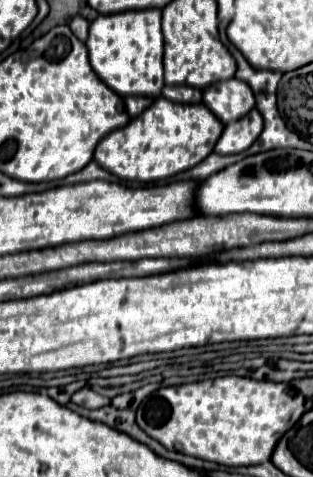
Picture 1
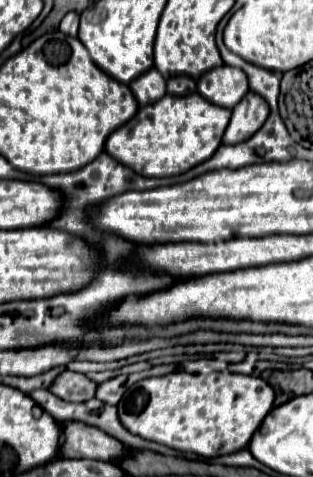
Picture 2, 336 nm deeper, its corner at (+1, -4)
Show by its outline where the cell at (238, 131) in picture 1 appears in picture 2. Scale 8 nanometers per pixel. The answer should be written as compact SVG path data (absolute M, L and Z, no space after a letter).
M249 91L243 97L243 101L239 101L239 105L235 105L233 109L233 117L223 135L223 145L235 145L247 141L261 129L267 115L269 115L267 101L261 95Z

